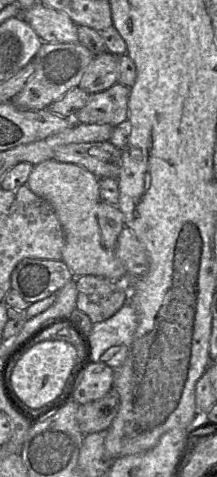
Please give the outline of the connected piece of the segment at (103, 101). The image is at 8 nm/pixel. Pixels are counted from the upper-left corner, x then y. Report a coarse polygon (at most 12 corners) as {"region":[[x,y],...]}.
{"region":[[130,88],[90,94],[78,123],[126,125]]}

